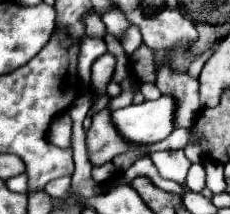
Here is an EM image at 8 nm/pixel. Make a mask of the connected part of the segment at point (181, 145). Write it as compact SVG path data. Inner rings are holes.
M175 129L167 139L149 147L149 151L163 151L163 149L185 149L189 143L189 129Z

